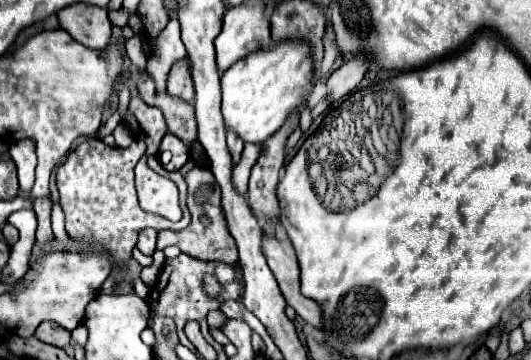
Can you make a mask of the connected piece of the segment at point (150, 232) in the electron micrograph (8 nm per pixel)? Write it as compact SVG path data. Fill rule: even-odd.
M144 228L144 232L140 232L140 236L138 236L136 248L138 248L142 254L152 256L154 250L156 250L156 236L158 236L158 230L154 230L154 228Z

